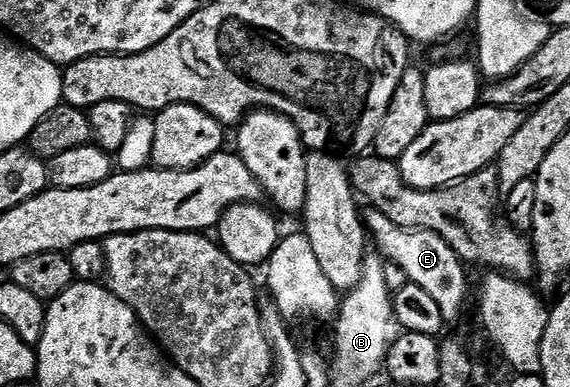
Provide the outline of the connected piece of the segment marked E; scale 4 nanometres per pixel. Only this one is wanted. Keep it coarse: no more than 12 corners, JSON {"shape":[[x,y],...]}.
{"shape":[[369,211],[377,253],[426,290],[446,322],[462,312],[466,266],[432,231]]}

